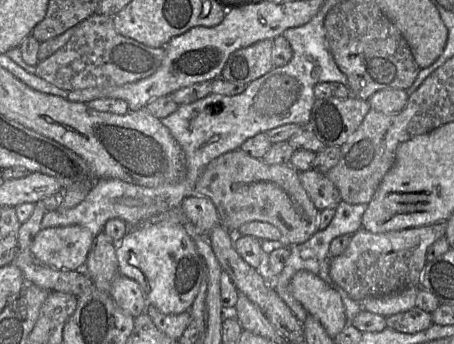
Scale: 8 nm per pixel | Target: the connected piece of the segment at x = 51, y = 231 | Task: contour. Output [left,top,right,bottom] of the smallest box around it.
[30,225,94,271]

